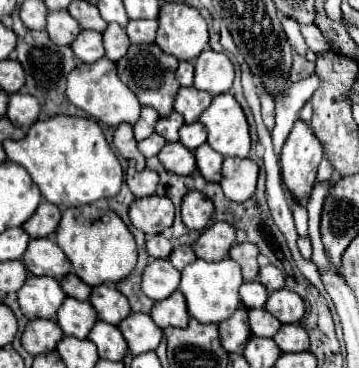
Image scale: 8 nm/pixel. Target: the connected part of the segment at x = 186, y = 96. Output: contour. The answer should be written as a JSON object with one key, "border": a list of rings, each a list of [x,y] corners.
{"border":[[[194,86],[180,88],[178,98],[174,102],[174,110],[178,110],[186,122],[196,122],[198,116],[210,106],[210,102],[212,102],[212,96],[208,92],[194,90]]]}

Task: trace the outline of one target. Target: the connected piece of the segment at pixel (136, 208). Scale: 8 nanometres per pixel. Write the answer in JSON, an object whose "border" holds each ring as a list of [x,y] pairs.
{"border":[[[166,196],[136,198],[130,204],[130,222],[144,234],[158,234],[174,222],[174,206]]]}

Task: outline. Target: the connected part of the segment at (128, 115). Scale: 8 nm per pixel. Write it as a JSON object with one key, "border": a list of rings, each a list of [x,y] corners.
{"border":[[[106,56],[100,58],[94,64],[86,64],[82,62],[80,66],[76,66],[70,74],[68,74],[68,88],[66,88],[66,96],[70,98],[70,102],[84,110],[86,114],[90,114],[94,120],[104,122],[106,126],[116,128],[122,122],[128,124],[136,124],[140,118],[140,102],[138,98],[132,94],[130,88],[126,88],[126,84],[118,78],[118,68],[116,62],[108,60]]]}

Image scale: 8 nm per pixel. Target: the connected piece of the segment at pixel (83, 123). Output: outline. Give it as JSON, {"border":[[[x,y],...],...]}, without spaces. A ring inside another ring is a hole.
{"border":[[[50,116],[38,120],[22,140],[6,140],[8,160],[24,166],[38,184],[42,196],[58,208],[84,206],[100,198],[112,198],[120,192],[124,172],[118,158],[110,150],[104,132],[90,118]]]}

